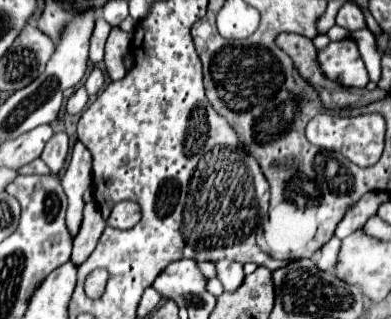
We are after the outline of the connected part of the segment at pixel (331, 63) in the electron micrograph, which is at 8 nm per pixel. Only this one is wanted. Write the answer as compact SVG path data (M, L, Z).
M353 39L331 41L329 47L317 51L317 55L321 69L329 79L331 75L337 75L337 81L345 87L365 87L369 83L367 69Z

